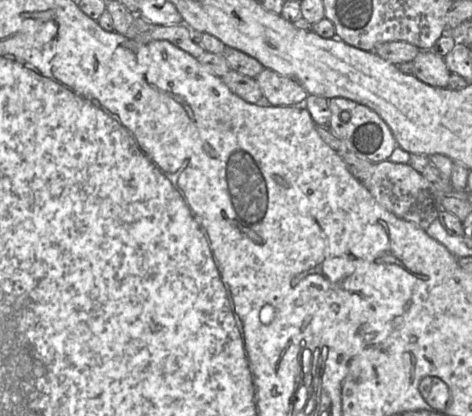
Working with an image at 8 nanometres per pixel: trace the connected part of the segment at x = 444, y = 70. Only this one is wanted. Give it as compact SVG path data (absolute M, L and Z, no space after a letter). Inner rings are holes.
M421 50L412 61L414 75L425 84L433 87L447 88L451 72L444 57L431 50Z

